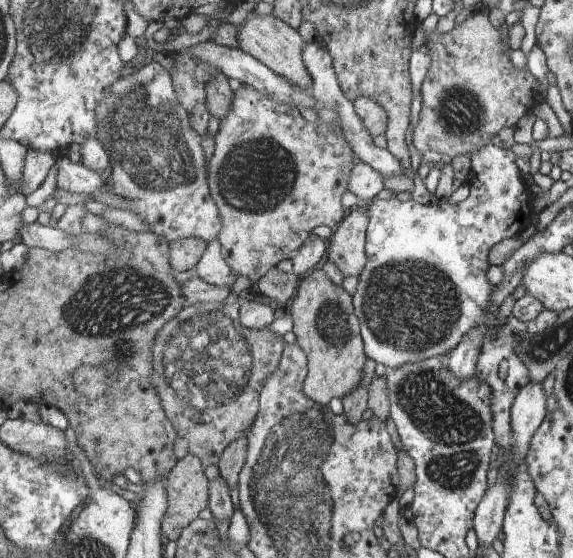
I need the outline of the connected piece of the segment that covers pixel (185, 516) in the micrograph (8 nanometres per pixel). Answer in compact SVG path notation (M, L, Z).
M188 455L180 459L168 476L166 484L169 494L169 507L163 520L164 539L176 542L180 534L202 514L204 508L208 508L211 501L211 480L204 474L203 462L196 455Z

